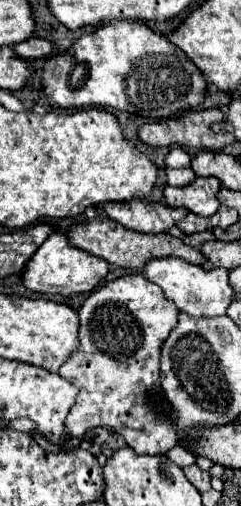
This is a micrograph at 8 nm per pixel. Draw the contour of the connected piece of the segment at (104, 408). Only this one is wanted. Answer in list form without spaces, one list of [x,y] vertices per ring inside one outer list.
[[[129,273],[95,289],[77,313],[81,321],[79,347],[59,369],[61,377],[71,381],[79,389],[77,401],[65,419],[65,429],[69,437],[81,437],[93,427],[107,425],[121,433],[133,451],[147,455],[165,455],[171,447],[177,445],[177,435],[171,427],[171,421],[159,417],[157,413],[165,399],[159,385],[159,355],[161,343],[165,343],[169,331],[173,329],[173,323],[177,323],[179,309],[169,303],[163,291],[157,285],[149,283],[141,273]]]

